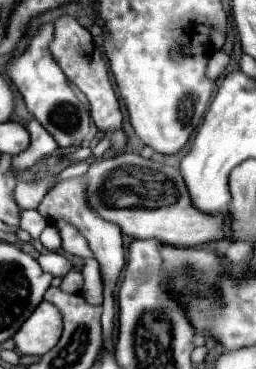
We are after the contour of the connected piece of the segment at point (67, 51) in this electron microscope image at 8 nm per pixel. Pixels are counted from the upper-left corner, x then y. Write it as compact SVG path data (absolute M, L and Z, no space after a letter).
M60 16L54 22L54 40L50 44L50 52L56 60L56 64L62 68L62 72L70 78L70 82L86 94L90 108L92 108L92 120L98 126L100 132L116 132L122 128L122 112L120 104L114 92L114 86L110 82L110 70L108 64L104 62L100 50L94 46L94 38L90 32L80 26L74 18L70 16Z

